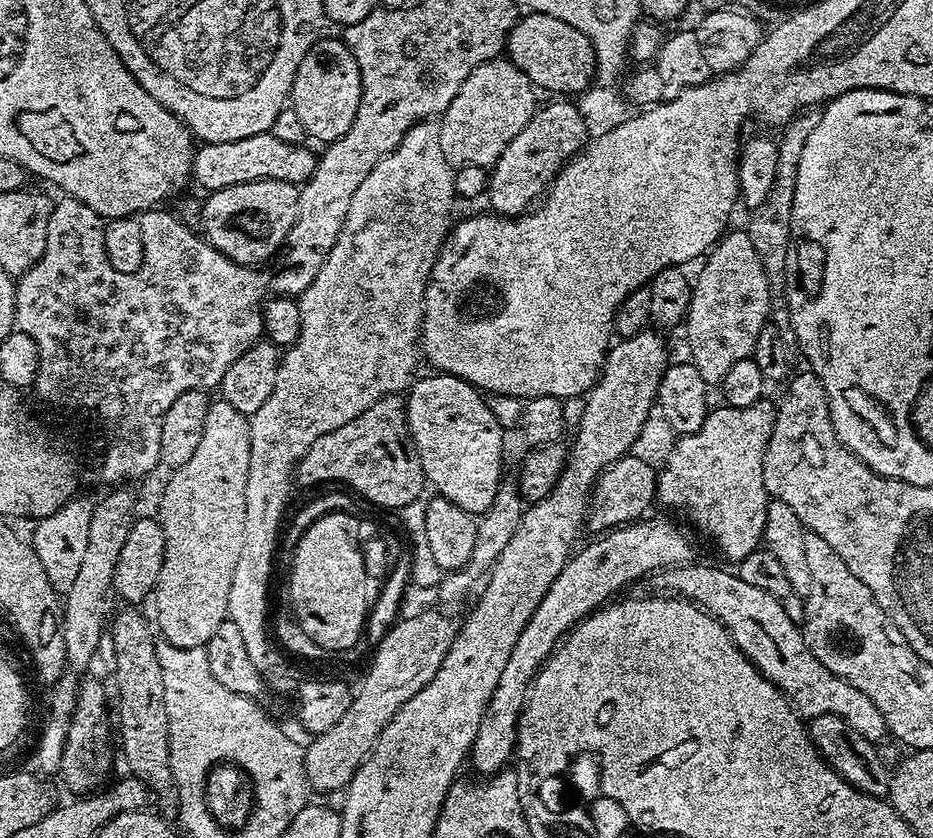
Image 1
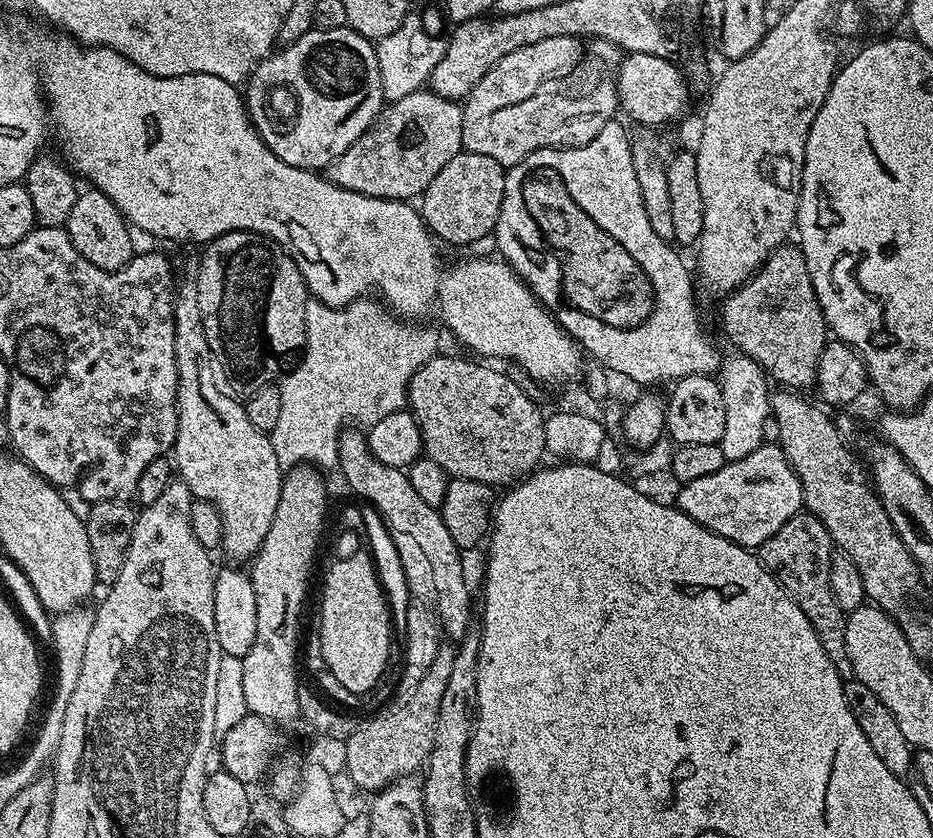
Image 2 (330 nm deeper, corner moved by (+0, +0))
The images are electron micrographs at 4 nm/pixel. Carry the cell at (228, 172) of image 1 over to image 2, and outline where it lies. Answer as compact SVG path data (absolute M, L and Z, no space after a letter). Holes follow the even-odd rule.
M421 90L414 94L406 94L406 98L398 98L381 108L376 120L364 131L362 138L346 150L346 154L338 157L333 164L326 169L327 179L339 188L354 190L363 196L373 196L383 200L415 201L423 197L426 186L434 182L438 170L454 158L464 147L462 142L462 120L464 118L463 107L455 100L442 98L431 90Z

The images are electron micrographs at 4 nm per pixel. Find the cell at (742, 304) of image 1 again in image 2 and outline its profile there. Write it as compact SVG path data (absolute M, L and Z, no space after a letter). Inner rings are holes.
M734 354L721 363L718 379L726 405L726 423L720 449L725 461L744 458L763 443L763 423L771 415L771 397L768 375L756 360L743 354Z

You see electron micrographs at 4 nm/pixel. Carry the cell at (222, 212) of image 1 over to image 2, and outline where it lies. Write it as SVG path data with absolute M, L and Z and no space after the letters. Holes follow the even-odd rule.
M227 232L209 240L201 252L204 253L200 256L200 269L196 272L194 283L198 294L198 310L202 310L206 342L210 342L210 350L214 350L216 361L230 381L231 391L246 398L281 375L280 363L284 356L291 352L299 353L303 349L306 308L310 299L308 283L302 278L294 257L275 240L260 236L257 232Z

